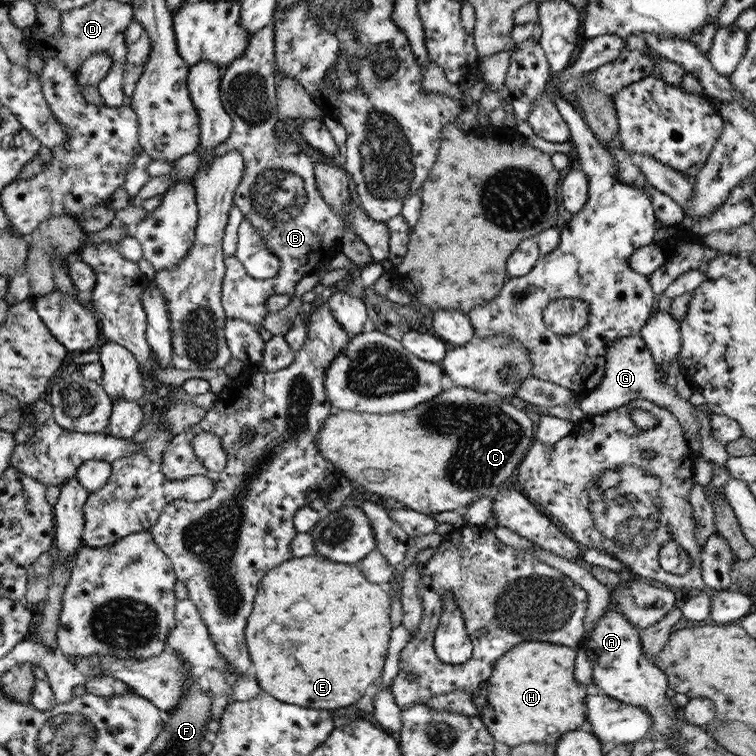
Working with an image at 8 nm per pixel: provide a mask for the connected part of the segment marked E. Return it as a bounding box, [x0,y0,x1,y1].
[245,555,391,710]

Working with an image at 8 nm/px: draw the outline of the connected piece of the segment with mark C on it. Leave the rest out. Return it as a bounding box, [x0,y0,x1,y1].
[316,387,534,514]

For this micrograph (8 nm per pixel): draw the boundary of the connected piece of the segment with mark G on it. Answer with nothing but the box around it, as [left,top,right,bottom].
[579,336,702,452]

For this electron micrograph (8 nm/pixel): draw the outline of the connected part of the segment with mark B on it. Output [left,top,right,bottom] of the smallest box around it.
[214,24,390,327]

